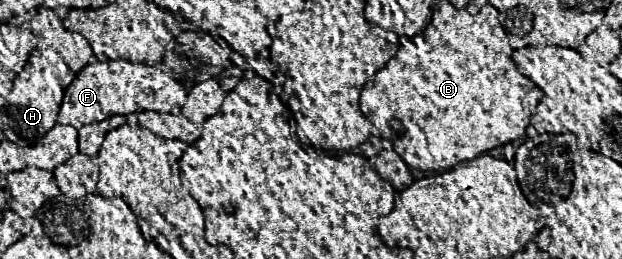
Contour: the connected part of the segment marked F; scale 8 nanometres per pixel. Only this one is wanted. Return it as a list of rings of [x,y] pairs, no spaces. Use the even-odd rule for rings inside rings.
[[[127,60],[93,62],[87,68],[83,68],[75,76],[75,80],[65,88],[63,100],[59,104],[57,122],[81,128],[85,124],[105,120],[113,114],[129,114],[129,112],[139,112],[139,110],[177,114],[181,112],[185,104],[185,96],[187,94],[183,86],[159,68],[133,64]]]

